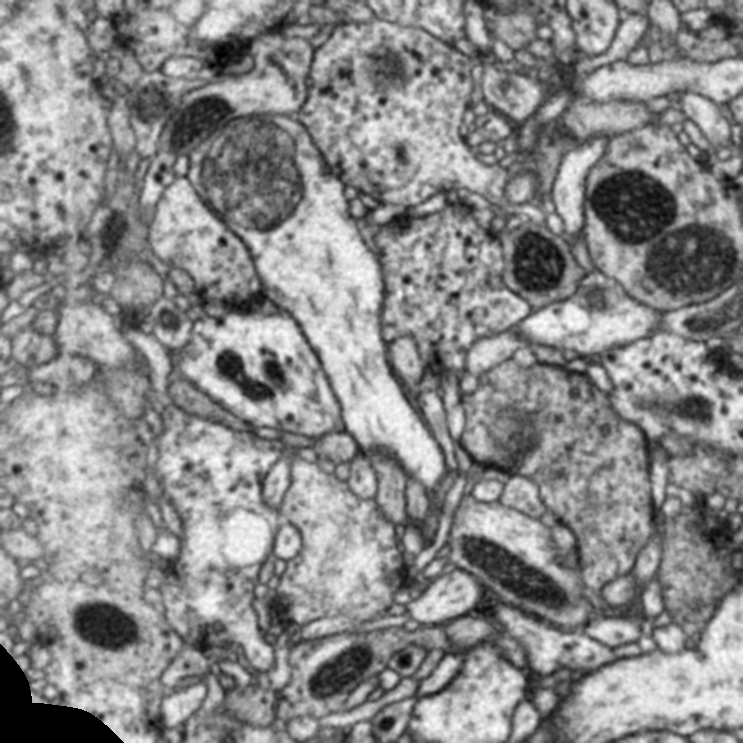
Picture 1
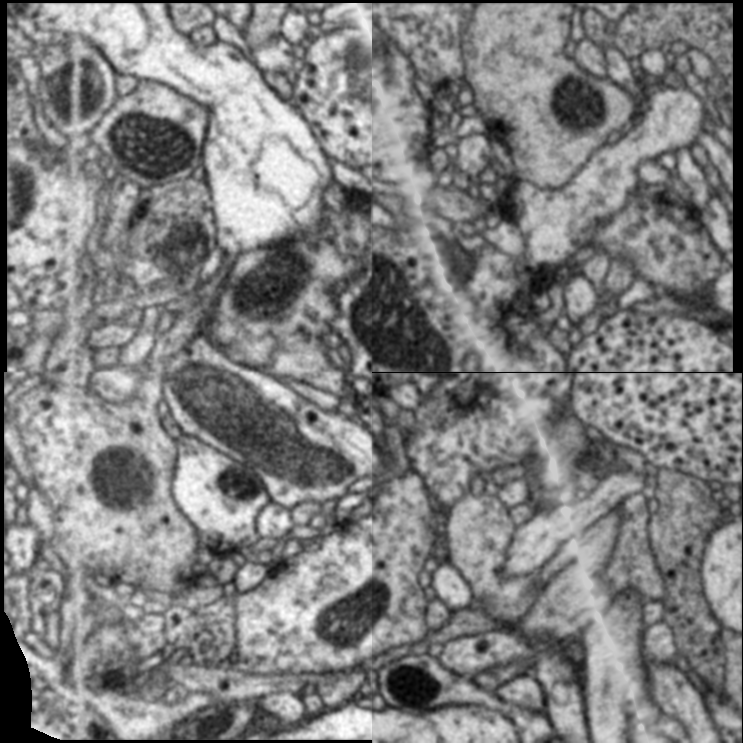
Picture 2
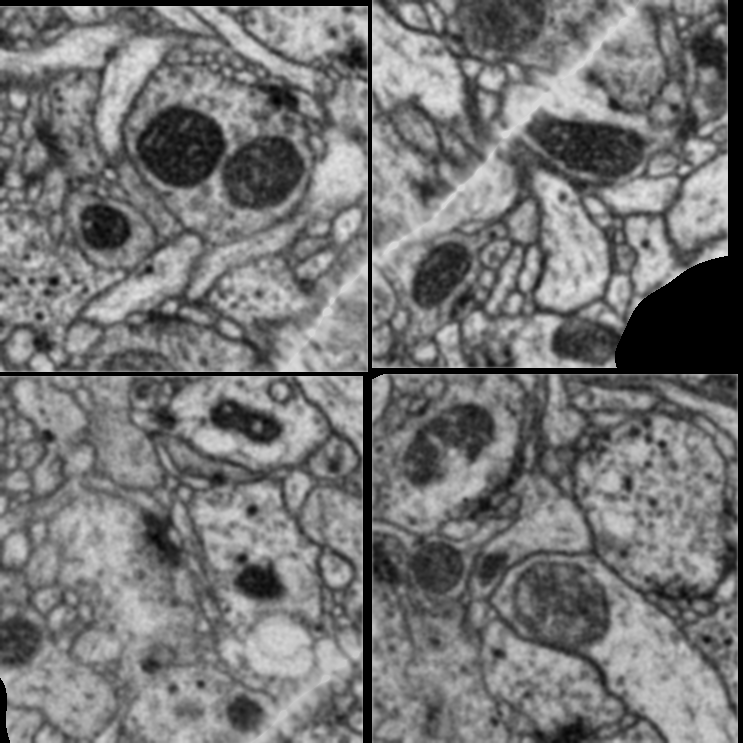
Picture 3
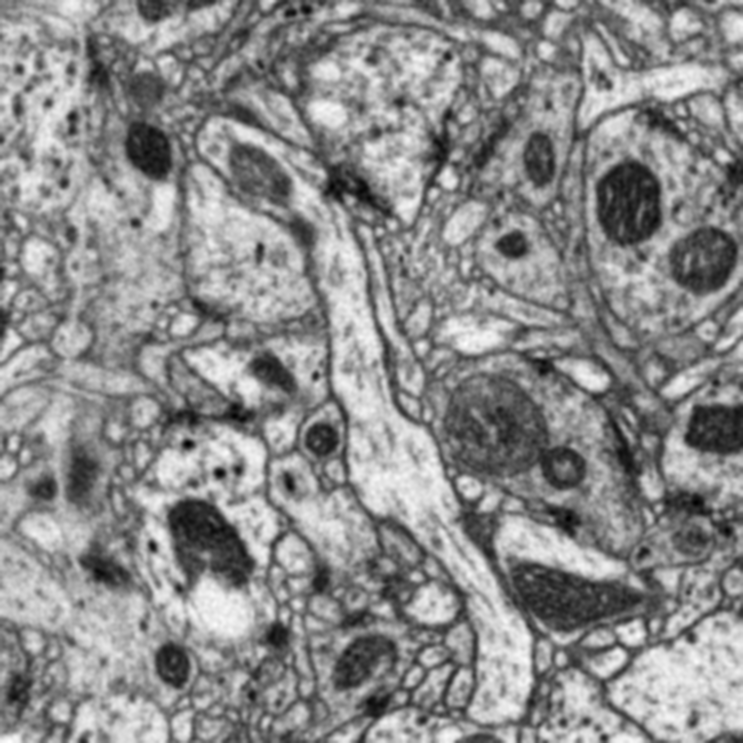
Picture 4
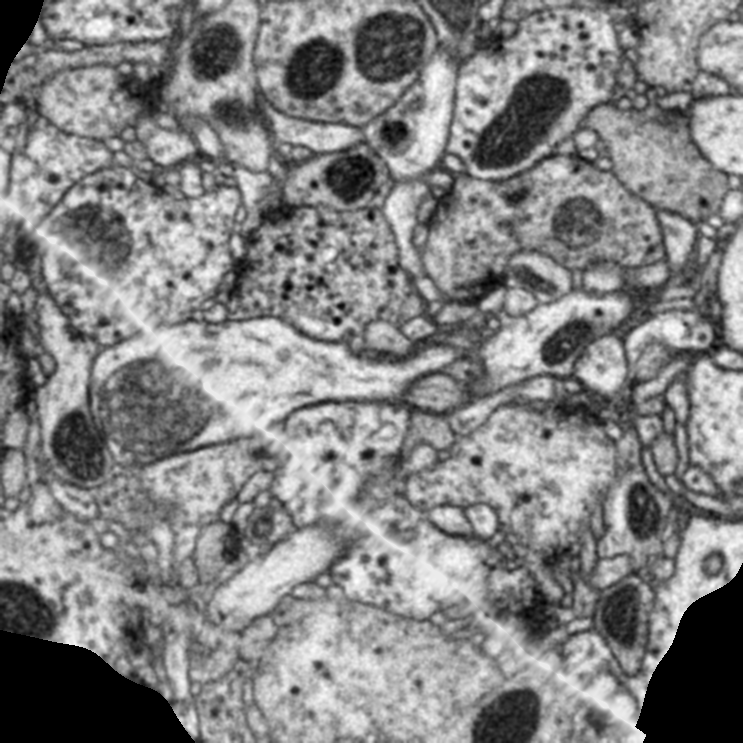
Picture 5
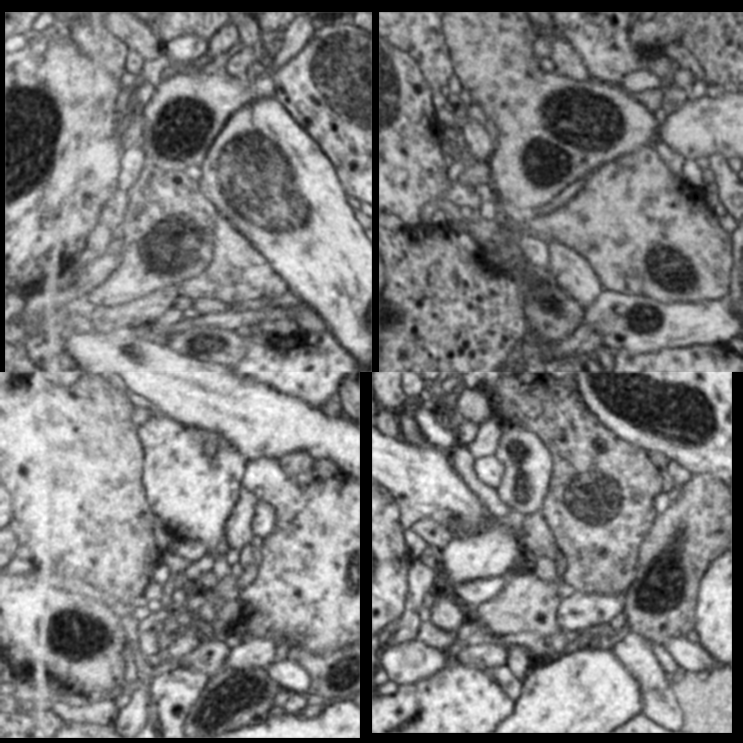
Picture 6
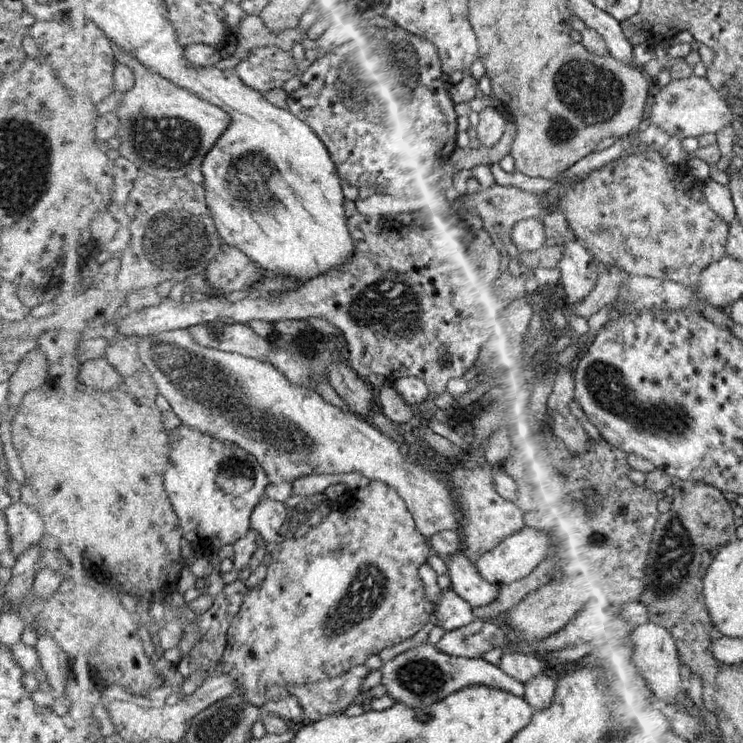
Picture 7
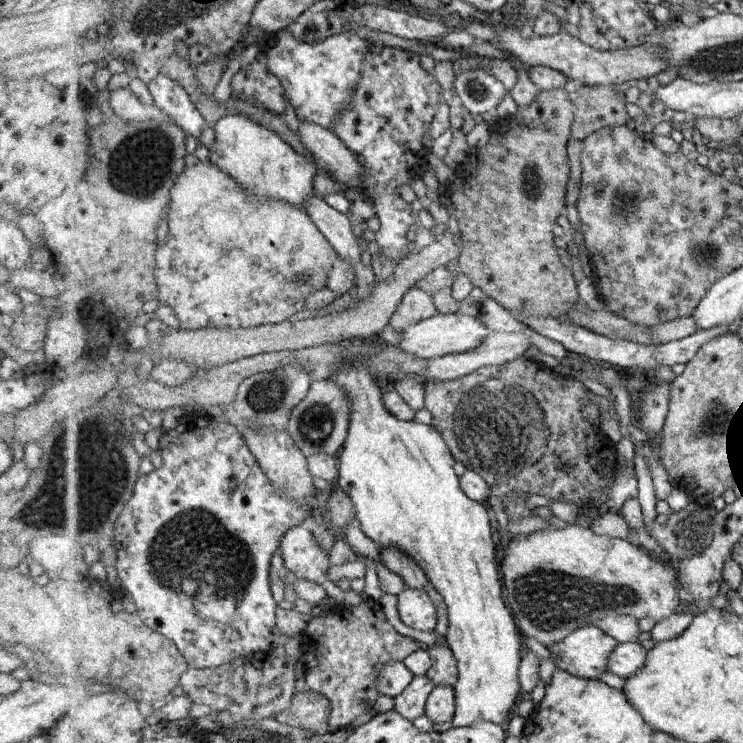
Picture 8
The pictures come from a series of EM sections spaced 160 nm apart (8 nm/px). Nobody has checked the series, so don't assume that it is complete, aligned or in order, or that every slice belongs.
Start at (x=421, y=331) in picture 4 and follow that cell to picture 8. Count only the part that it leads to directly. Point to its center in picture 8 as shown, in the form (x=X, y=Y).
(x=418, y=305)

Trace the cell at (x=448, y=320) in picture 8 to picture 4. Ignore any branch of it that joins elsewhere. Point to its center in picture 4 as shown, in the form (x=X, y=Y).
(x=472, y=335)

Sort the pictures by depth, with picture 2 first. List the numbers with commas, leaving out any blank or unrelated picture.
2, 7, 6, 5, 1, 3, 4, 8

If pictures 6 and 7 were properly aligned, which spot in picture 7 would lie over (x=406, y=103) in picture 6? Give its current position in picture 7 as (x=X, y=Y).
(x=427, y=86)

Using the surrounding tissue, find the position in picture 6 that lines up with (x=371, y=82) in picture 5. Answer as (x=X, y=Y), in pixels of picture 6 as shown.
(x=636, y=270)

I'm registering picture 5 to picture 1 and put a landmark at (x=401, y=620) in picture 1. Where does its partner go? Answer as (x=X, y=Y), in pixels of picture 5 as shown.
(x=612, y=431)

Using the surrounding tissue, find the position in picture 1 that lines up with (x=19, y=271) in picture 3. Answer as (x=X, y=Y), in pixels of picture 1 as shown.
(x=433, y=268)

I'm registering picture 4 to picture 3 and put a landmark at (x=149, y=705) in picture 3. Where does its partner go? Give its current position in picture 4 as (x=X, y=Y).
(x=88, y=612)

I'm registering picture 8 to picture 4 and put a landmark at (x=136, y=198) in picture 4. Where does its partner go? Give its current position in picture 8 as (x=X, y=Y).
(x=124, y=205)

